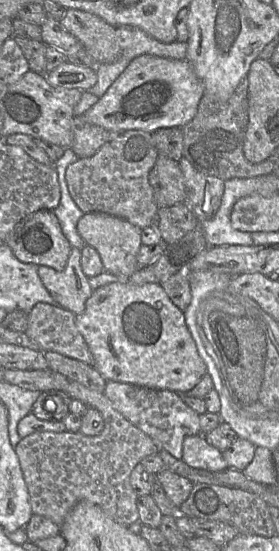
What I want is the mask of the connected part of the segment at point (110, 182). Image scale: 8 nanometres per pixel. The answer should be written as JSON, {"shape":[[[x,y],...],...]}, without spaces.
{"shape":[[[143,130],[109,131],[107,142],[91,157],[79,158],[66,169],[65,180],[69,193],[84,213],[103,212],[144,229],[156,222],[159,206],[149,183],[149,173],[159,157],[152,133]]]}

